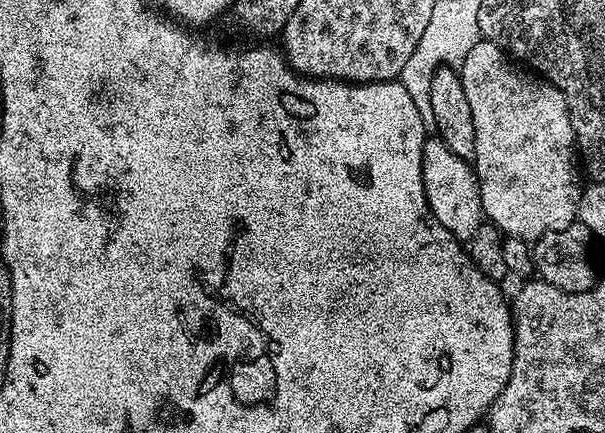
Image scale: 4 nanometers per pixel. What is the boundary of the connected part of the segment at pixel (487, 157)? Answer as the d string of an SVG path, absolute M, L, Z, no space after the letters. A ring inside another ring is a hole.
M483 38L470 49L470 54L466 54L464 61L459 64L458 75L466 102L470 102L470 114L474 114L474 138L476 139L474 171L476 181L480 184L480 201L484 207L484 216L487 217L491 223L495 224L505 236L517 236L529 242L537 241L541 236L547 234L548 231L564 230L566 227L575 223L580 215L580 193L582 191L582 184L576 181L576 168L578 172L578 149L575 145L576 131L570 122L570 110L566 106L566 98L554 87L539 88L539 86L531 80L533 77L529 75L523 67L513 63L504 49L499 48L494 42Z

